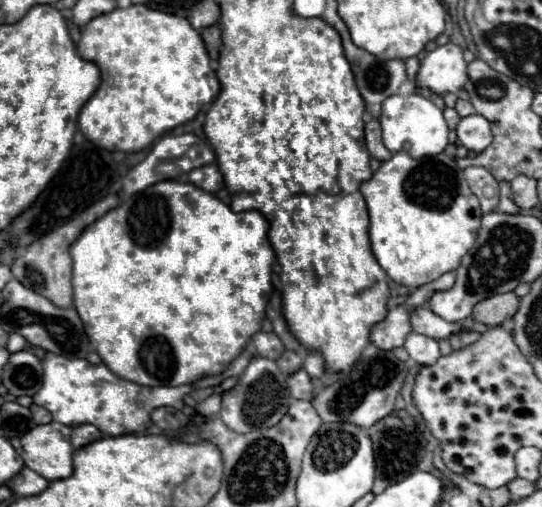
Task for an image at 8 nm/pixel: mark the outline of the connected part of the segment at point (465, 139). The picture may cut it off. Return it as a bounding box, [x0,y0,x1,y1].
[457,115,493,153]

